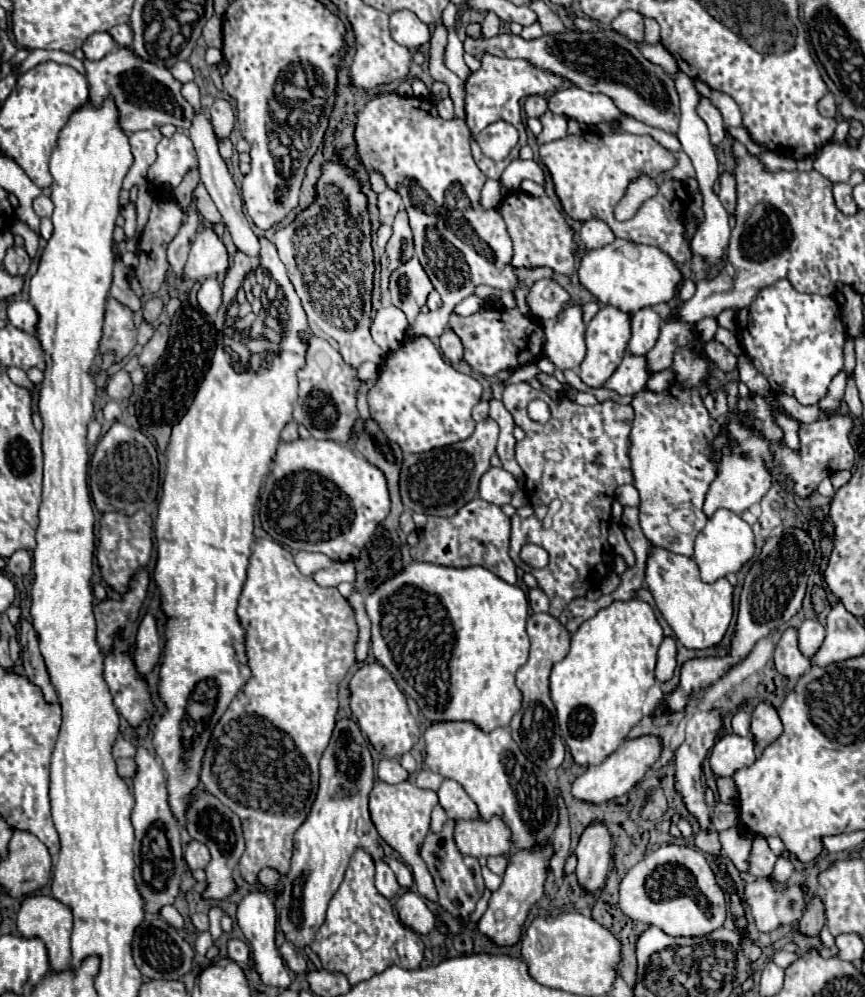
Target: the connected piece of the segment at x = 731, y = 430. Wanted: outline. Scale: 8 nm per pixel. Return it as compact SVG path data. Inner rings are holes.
M737 412L727 414L725 436L727 436L727 442L723 444L723 460L719 464L717 478L709 486L705 506L703 506L703 512L707 516L713 516L713 512L719 508L727 508L735 514L741 514L751 504L759 502L773 484L773 474L765 466L765 464L773 462L773 450L771 450L769 438L765 438L765 434L761 430L747 426L743 416L739 416Z

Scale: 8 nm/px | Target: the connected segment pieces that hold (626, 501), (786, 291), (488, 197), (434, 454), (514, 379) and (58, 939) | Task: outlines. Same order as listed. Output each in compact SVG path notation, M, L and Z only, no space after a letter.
M625 484L625 486L619 486L617 492L615 492L615 498L621 506L637 506L639 504L639 492L633 484Z
M783 278L767 288L761 288L755 300L738 311L737 323L747 356L751 356L755 368L769 380L775 394L785 392L795 396L801 404L817 404L817 400L827 394L827 386L833 376L843 368L845 326L841 322L841 306L833 298L801 294L789 280Z
M487 180L485 186L483 186L483 192L481 192L481 208L491 210L499 204L499 200L501 200L499 182L497 180Z
M493 418L477 422L475 432L451 446L435 448L423 454L407 454L401 468L401 500L407 510L423 512L425 516L453 516L463 504L477 496L477 484L489 468L489 458L495 452L499 426Z
M534 363L523 366L523 368L515 370L515 372L511 374L511 378L507 378L507 380L505 380L505 384L516 384L523 381L531 381L535 379L537 374L540 372L540 369Z
M31 896L25 898L25 902L21 904L21 910L17 914L17 930L23 938L39 938L45 948L47 948L47 956L49 956L49 966L53 972L65 972L71 960L71 948L69 948L69 938L71 938L71 912L67 912L67 908L63 908L63 904L59 904L55 898L51 896Z

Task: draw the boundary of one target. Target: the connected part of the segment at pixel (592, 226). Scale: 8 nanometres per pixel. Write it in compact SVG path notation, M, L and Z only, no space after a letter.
M591 218L591 220L585 220L583 226L581 226L581 242L585 244L587 250L591 248L601 248L603 244L611 244L615 240L615 234L613 230L601 220L601 218Z

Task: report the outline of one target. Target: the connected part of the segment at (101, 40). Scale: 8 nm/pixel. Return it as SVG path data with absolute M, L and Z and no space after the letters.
M95 32L83 44L83 52L89 60L99 60L105 54L113 52L115 48L117 48L117 44L115 44L115 40L111 38L109 32Z

